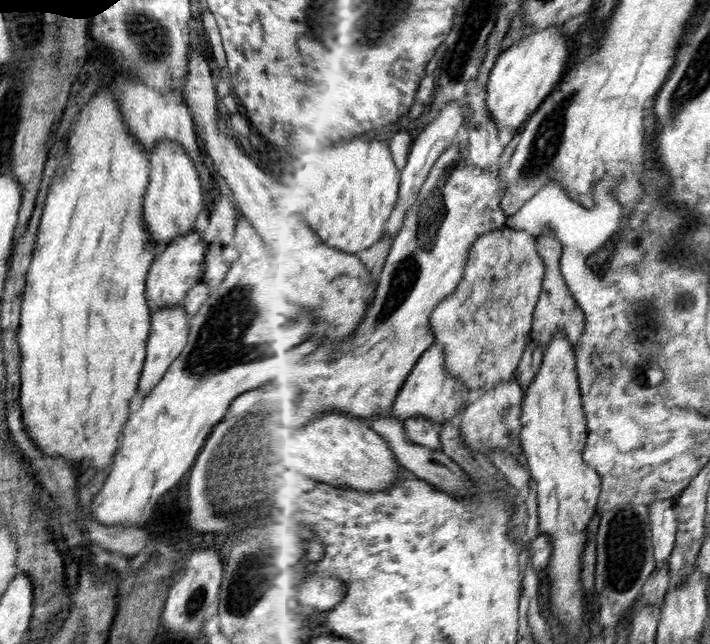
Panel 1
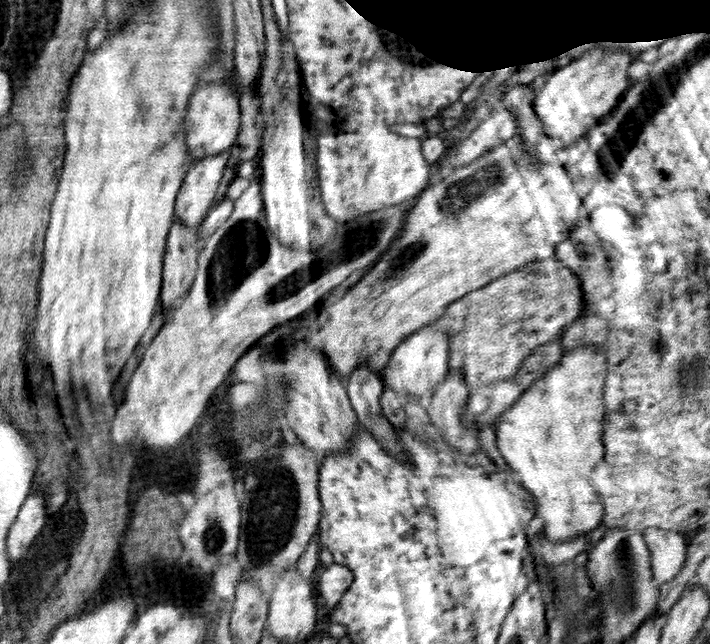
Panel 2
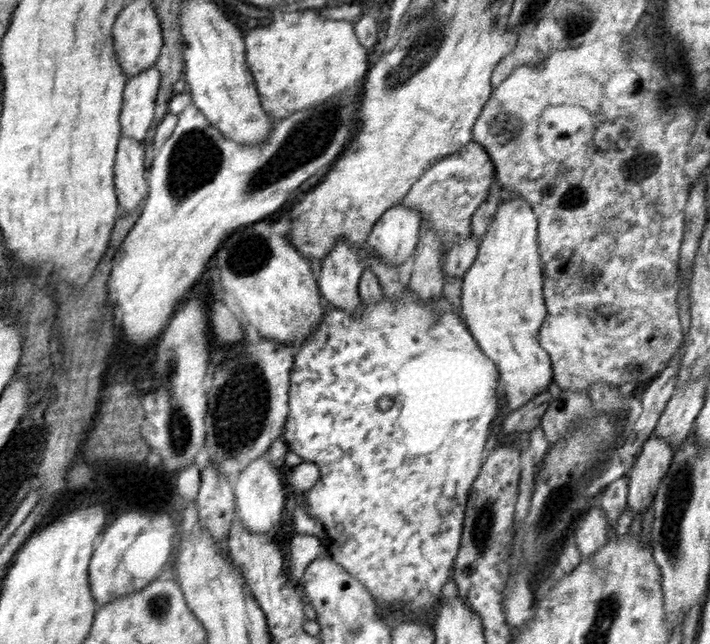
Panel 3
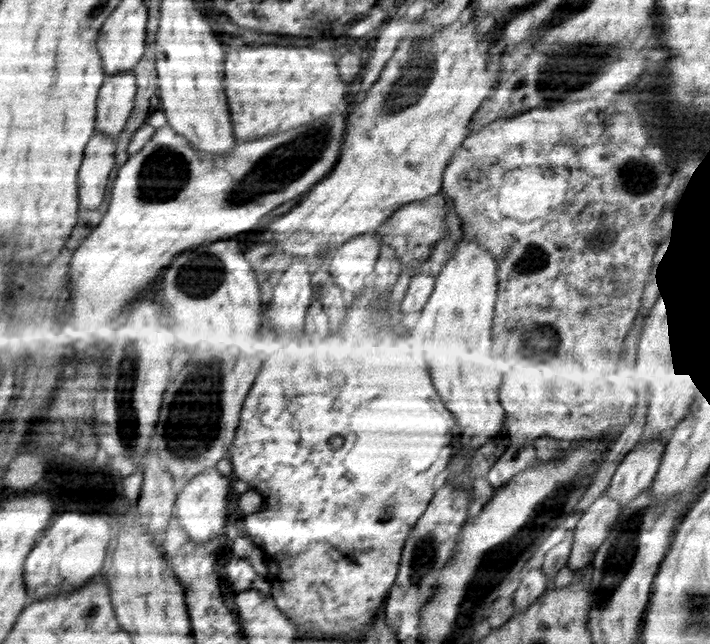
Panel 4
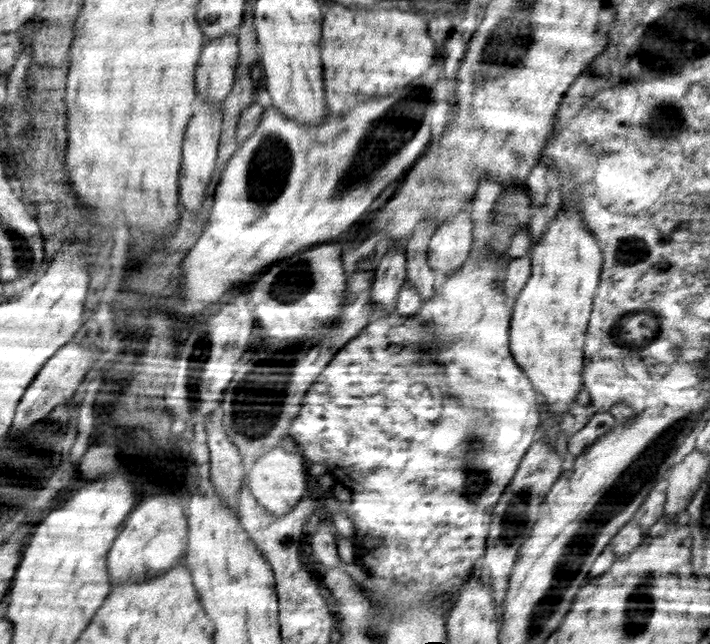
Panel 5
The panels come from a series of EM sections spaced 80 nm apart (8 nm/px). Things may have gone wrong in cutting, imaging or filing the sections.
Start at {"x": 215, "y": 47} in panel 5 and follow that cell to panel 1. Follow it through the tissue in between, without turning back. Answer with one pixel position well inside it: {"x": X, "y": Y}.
{"x": 177, "y": 271}

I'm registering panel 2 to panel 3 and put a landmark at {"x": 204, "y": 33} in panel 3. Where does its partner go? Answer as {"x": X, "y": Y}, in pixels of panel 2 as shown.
{"x": 284, "y": 123}

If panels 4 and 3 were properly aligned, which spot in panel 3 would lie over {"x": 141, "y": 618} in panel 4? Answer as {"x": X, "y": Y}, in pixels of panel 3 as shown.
{"x": 212, "y": 602}

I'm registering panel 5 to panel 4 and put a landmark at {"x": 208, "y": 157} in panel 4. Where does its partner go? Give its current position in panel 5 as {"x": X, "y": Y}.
{"x": 308, "y": 145}

